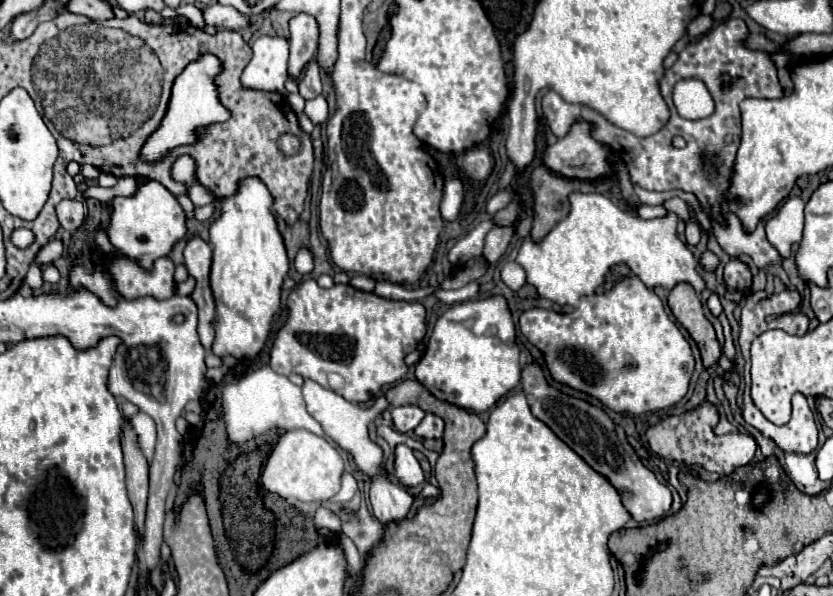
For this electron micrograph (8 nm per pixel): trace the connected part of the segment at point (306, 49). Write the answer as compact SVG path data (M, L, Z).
M300 12L290 20L290 76L300 76L304 66L312 60L314 50L318 46L318 34L320 30L314 16Z

